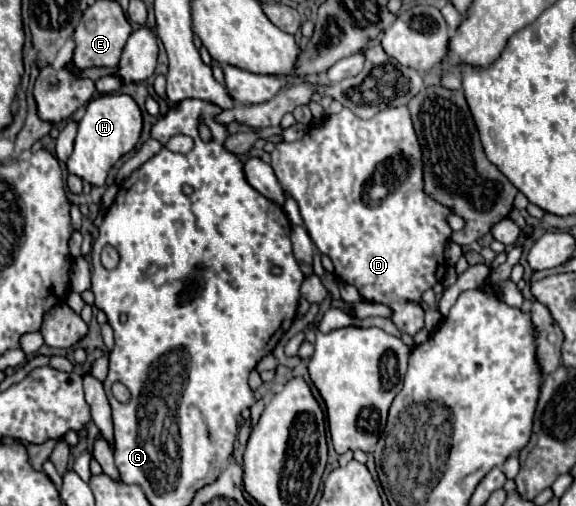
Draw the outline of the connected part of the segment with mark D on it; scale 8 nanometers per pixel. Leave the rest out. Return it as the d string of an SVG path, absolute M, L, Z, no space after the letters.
M405 105L393 107L379 111L379 115L367 121L343 109L337 115L325 117L321 125L311 125L301 139L277 143L271 153L271 167L283 191L297 201L313 243L323 255L331 257L337 280L355 285L367 301L393 307L391 319L401 333L415 335L423 329L425 313L419 301L421 293L431 289L445 275L447 263L443 251L451 237L451 227L447 225L451 209L435 203L435 199L423 191L421 147L409 109Z

